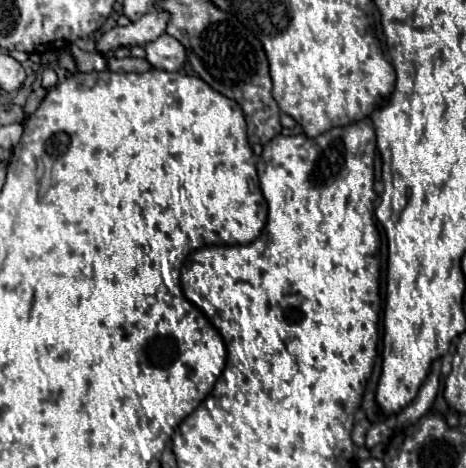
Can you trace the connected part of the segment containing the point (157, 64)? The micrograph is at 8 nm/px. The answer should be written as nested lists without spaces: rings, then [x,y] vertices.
[[[161,34],[157,40],[145,44],[145,52],[147,52],[147,62],[153,68],[167,72],[175,72],[187,62],[185,46],[169,34]]]

